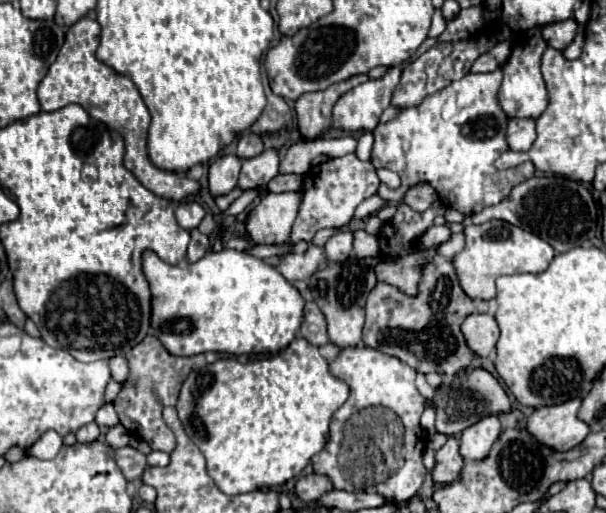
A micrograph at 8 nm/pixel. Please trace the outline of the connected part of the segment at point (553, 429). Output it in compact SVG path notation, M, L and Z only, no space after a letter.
M570 399L560 405L536 409L526 423L530 437L554 451L570 451L580 445L590 429L578 419L580 399Z

